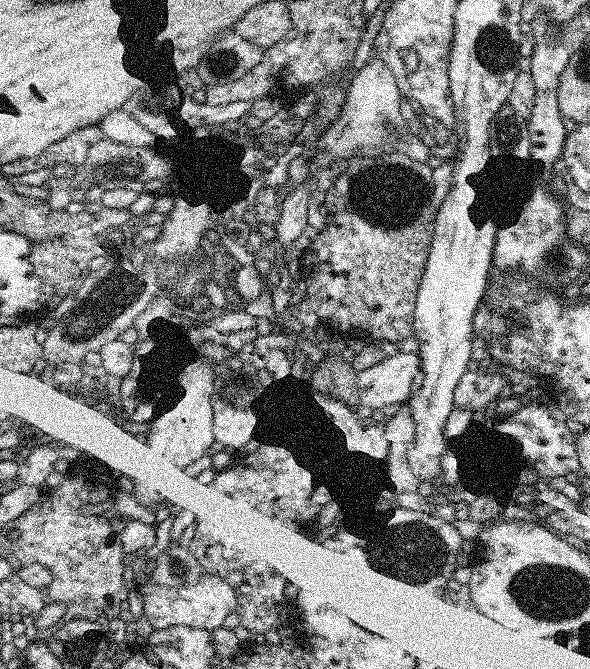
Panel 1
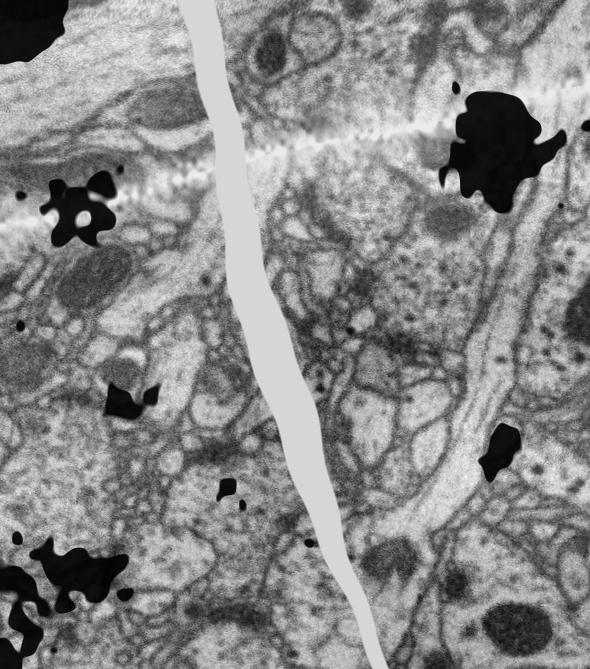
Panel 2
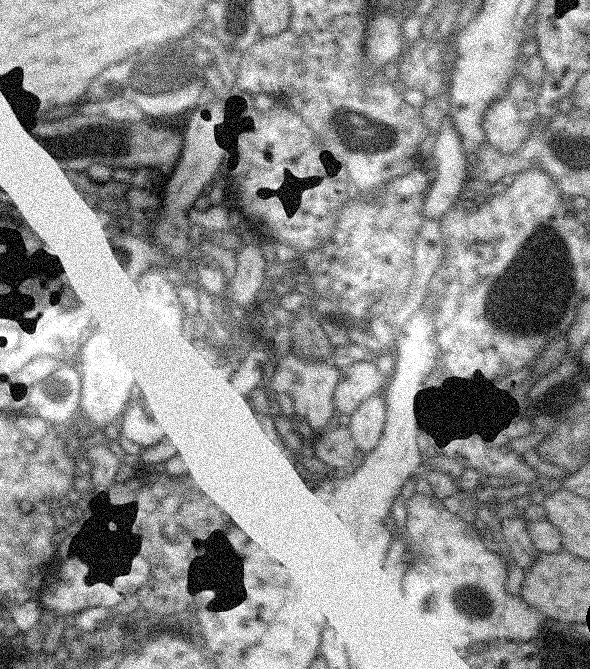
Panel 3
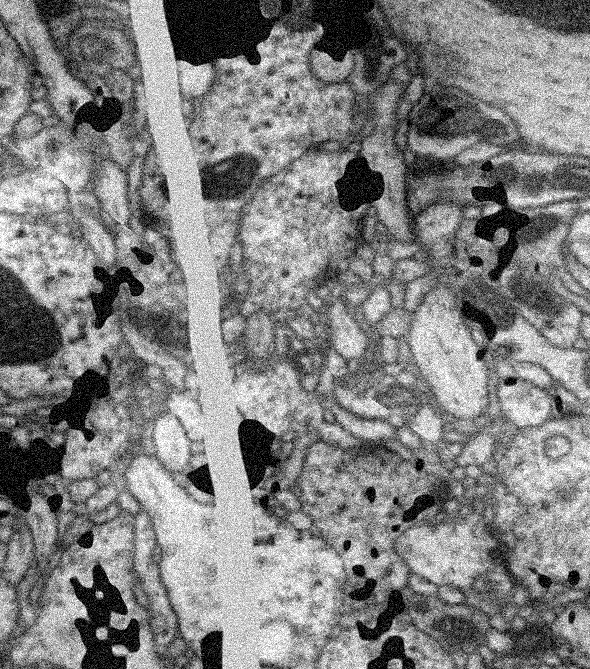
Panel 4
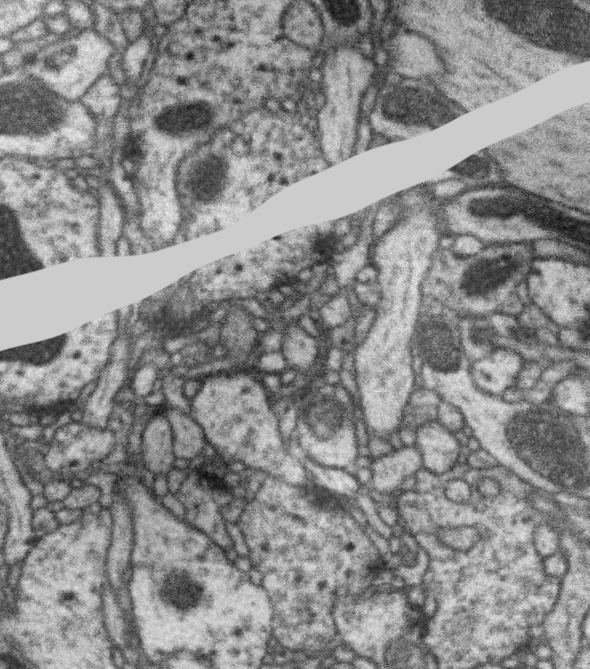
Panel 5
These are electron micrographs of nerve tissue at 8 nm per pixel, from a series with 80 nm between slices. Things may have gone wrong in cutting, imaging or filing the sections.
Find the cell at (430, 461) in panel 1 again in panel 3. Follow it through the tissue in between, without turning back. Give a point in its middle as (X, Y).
(366, 427)

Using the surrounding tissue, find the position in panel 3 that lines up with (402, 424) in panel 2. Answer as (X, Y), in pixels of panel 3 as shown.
(341, 403)

